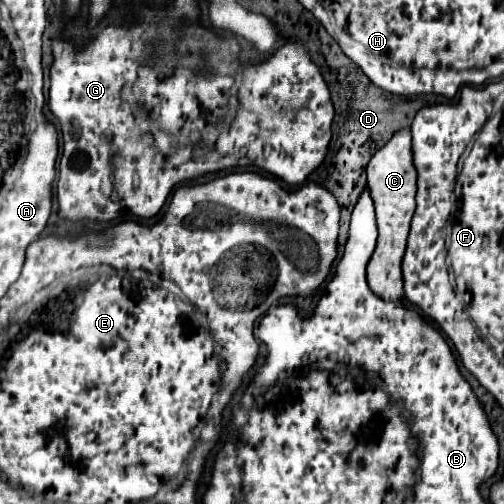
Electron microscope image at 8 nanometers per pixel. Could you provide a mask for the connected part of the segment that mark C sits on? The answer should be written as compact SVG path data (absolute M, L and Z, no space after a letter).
M410 129L396 133L380 151L374 153L368 163L368 189L374 201L376 221L378 221L378 245L368 263L368 285L370 289L384 297L386 301L400 301L404 295L402 285L402 257L406 249L410 219L414 215L414 195L416 195L416 169L412 165L410 153Z

